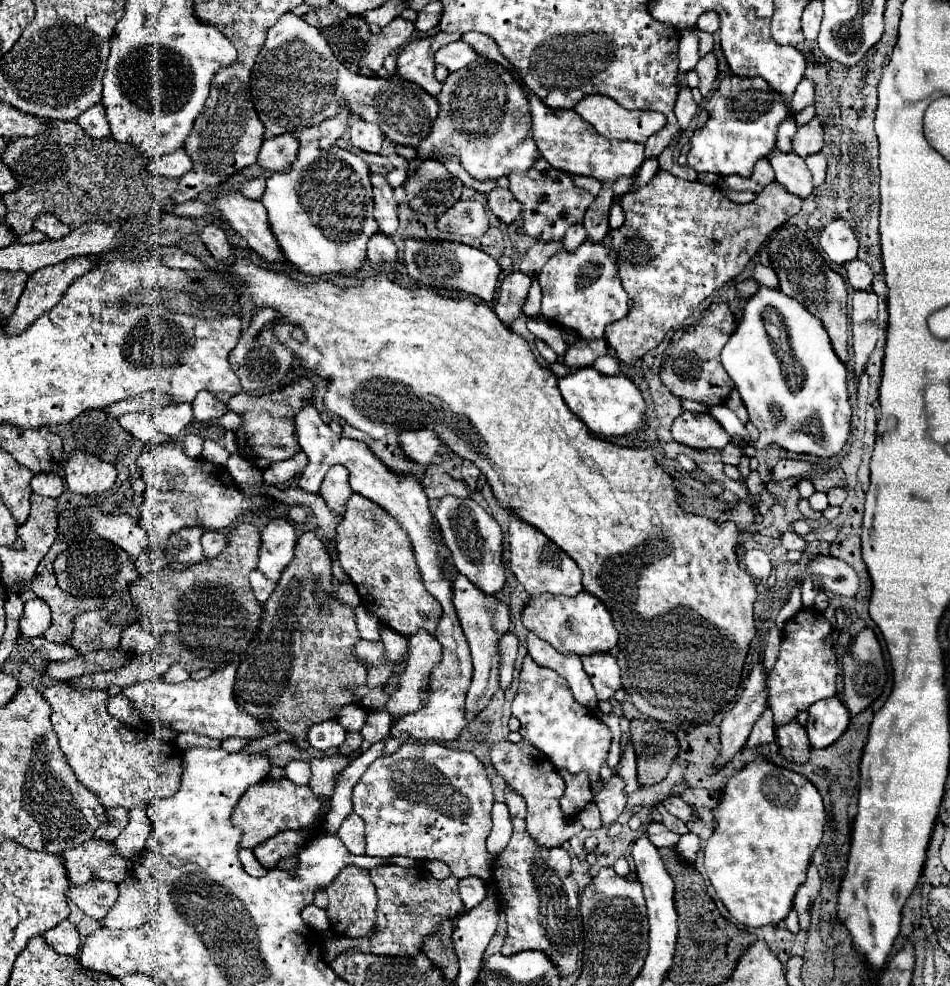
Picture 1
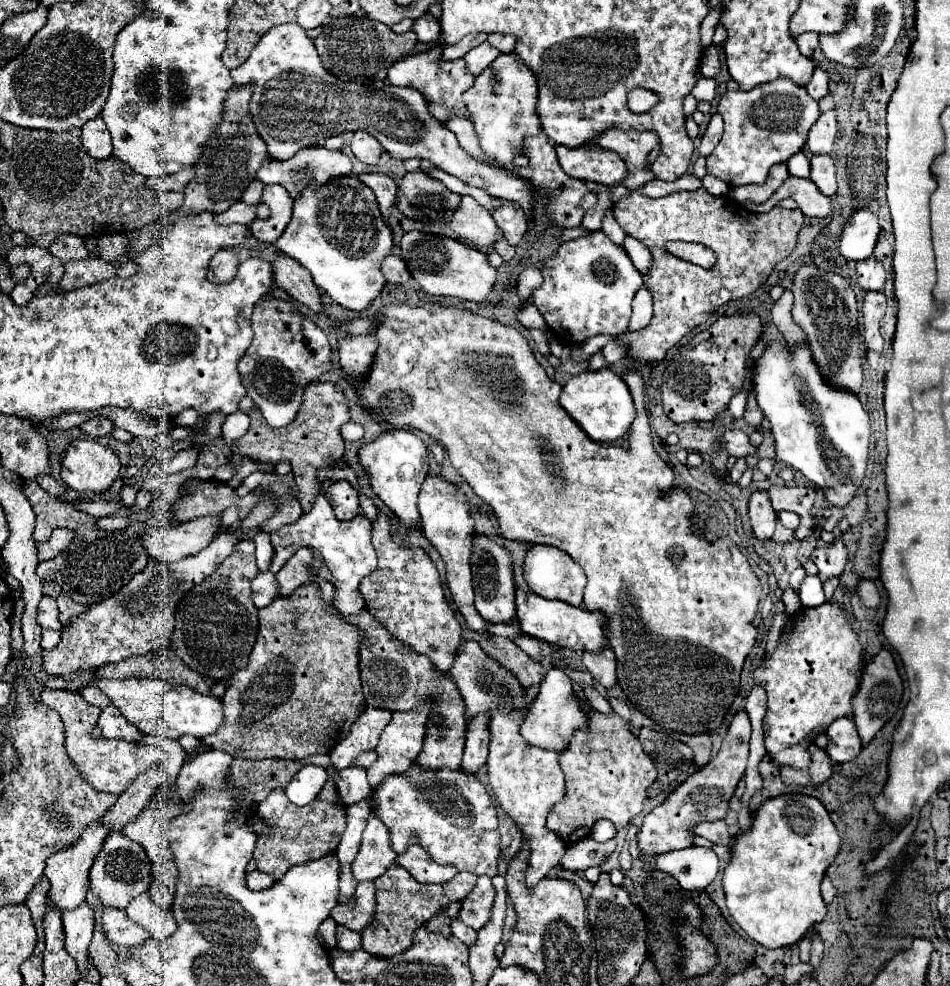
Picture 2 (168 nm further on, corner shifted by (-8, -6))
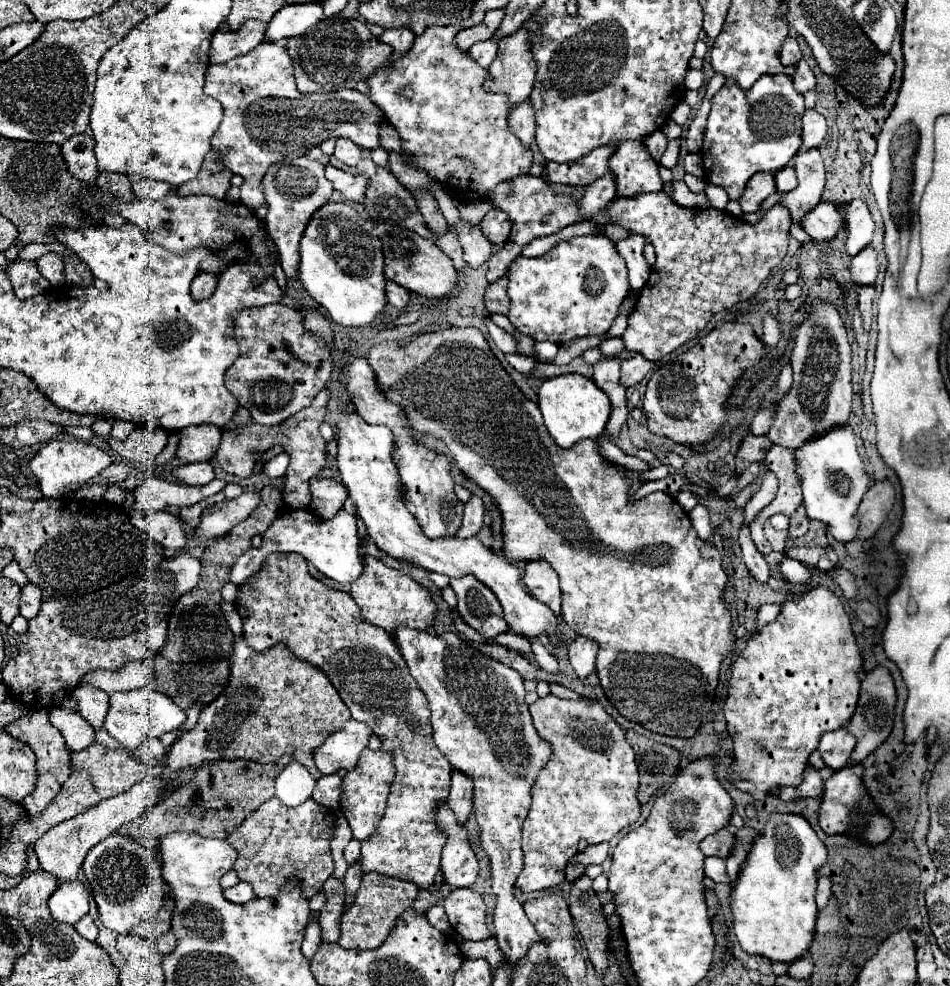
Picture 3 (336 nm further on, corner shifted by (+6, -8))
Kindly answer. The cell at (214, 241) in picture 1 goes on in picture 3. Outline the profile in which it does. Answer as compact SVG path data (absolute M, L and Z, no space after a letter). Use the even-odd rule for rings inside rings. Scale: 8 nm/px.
M199 272L193 282L191 282L191 294L193 294L193 300L205 300L209 298L215 288L217 288L217 276L215 274L209 274L209 272Z

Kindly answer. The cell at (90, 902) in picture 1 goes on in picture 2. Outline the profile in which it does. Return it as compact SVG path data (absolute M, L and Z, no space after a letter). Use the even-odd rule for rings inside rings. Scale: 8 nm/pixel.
M103 906L101 926L111 944L117 946L137 946L149 938L147 930L131 922L123 908L107 908Z

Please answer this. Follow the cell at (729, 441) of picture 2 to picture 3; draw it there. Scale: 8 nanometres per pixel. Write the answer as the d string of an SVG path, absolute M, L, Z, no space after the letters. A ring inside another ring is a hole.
M749 434L743 440L743 444L741 444L741 448L739 448L737 456L735 456L735 474L737 476L743 474L743 470L751 462L763 462L765 454L771 450L771 446L773 446L773 442L767 436L753 436L753 434Z

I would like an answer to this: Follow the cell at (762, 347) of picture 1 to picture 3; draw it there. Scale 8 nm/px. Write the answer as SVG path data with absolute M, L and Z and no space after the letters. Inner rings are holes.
M841 426L833 428L831 432L825 432L823 438L805 442L805 446L797 450L797 464L807 516L827 524L829 534L837 542L853 542L859 530L857 508L861 504L863 494L871 488L871 476L867 474L861 456L857 454L853 430L849 426Z

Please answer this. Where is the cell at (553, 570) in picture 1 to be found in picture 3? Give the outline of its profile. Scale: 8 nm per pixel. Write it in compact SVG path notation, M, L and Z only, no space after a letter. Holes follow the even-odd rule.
M527 562L523 582L529 592L543 604L547 604L553 614L561 614L561 590L559 590L559 576L547 562Z

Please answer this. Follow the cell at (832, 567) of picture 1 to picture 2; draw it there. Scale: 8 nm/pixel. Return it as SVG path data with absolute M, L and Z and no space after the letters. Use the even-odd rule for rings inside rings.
M859 580L859 584L857 584L857 594L859 594L859 598L861 598L861 602L863 602L865 606L869 606L869 608L877 608L877 606L879 606L881 596L879 596L879 592L877 592L877 588L875 588L873 582L869 582L869 580Z

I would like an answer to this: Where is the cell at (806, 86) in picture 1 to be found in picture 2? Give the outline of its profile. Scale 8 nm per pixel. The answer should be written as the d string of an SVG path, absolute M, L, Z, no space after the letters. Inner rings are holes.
M815 68L813 78L805 88L807 88L807 92L809 92L809 96L813 100L821 100L823 96L829 94L829 78L827 78L827 74L821 68Z

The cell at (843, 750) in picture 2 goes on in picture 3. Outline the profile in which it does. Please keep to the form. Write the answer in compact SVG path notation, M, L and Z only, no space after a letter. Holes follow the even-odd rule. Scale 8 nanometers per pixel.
M845 728L827 732L819 742L819 754L825 766L833 770L841 770L843 766L847 766L853 748L855 748L855 736L849 734Z

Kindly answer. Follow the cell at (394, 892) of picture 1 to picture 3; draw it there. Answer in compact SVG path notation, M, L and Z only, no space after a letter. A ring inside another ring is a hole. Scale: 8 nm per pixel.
M363 874L361 886L355 892L355 900L351 908L343 914L341 918L341 938L339 944L343 948L355 948L355 950L375 950L381 946L381 942L389 936L393 930L397 918L411 908L413 898L417 896L419 888L413 882L393 878L393 876L383 876L383 874Z

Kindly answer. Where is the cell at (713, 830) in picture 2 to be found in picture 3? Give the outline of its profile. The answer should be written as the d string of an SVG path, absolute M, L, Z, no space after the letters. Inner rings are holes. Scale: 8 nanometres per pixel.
M723 828L717 834L711 834L701 842L701 852L705 856L717 856L717 858L725 860L731 854L733 846L735 846L735 834L727 828Z

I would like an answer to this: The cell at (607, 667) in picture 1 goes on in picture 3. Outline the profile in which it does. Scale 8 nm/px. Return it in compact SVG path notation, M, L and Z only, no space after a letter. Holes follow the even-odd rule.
M575 636L575 640L567 646L567 658L579 678L587 678L595 670L597 650L599 644L585 636Z

